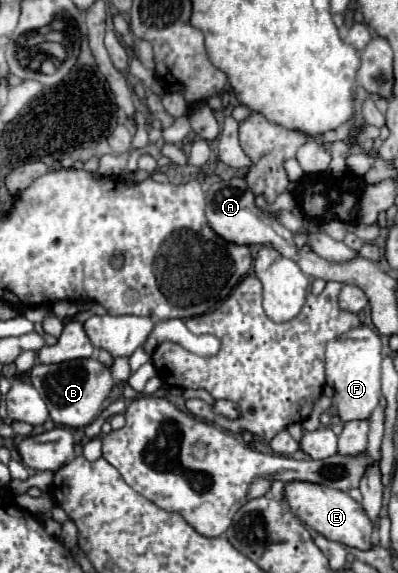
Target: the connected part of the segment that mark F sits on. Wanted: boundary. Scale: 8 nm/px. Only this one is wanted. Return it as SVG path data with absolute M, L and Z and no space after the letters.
M358 325L326 347L326 383L334 387L334 405L342 421L350 419L368 419L374 407L382 399L380 391L380 373L382 373L382 341L380 335L368 325Z

